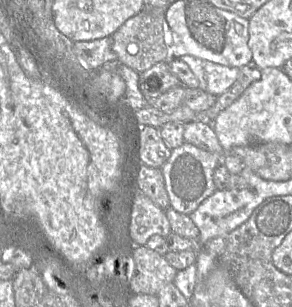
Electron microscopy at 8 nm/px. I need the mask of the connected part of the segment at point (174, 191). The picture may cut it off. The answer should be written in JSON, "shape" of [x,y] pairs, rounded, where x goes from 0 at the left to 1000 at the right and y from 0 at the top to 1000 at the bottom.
{"shape":[[[640,463],[592,485],[582,515],[551,547],[582,671],[623,697],[651,700],[661,694],[705,645],[743,619],[729,590],[729,567],[740,544],[757,531],[760,511]]]}

